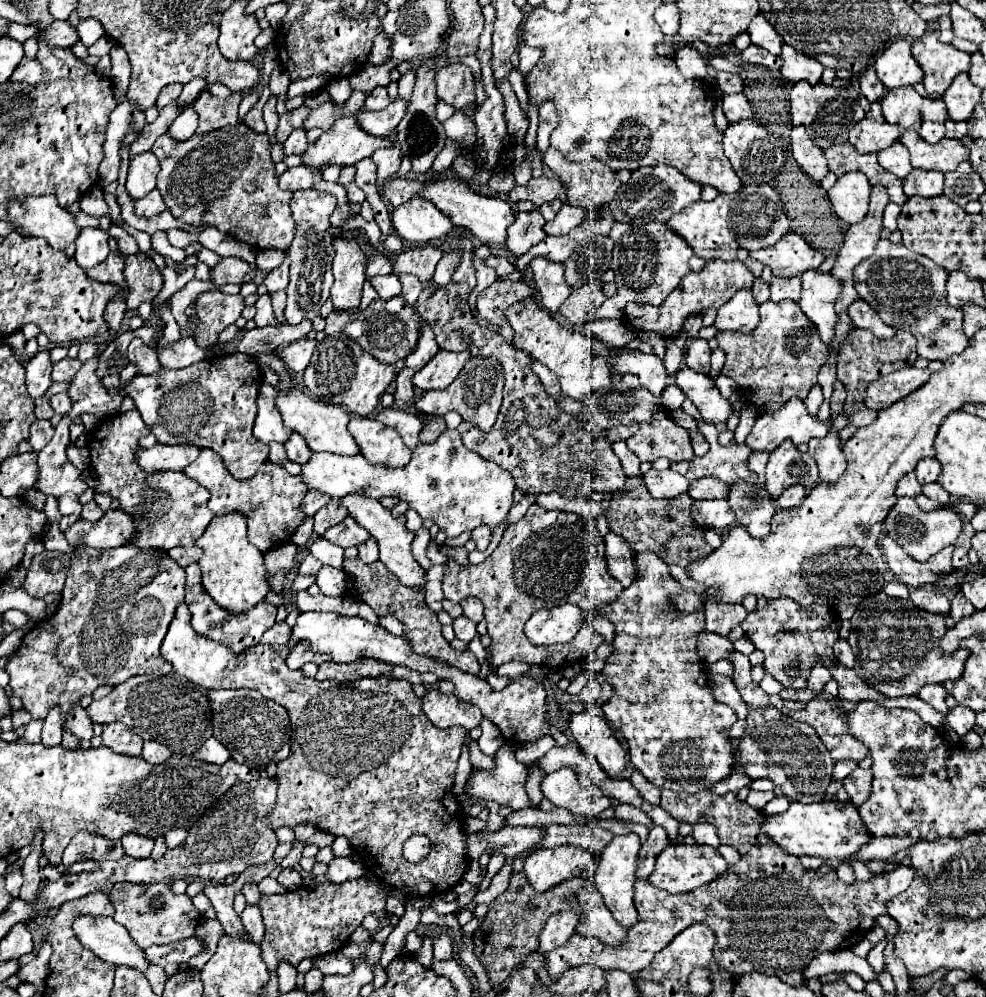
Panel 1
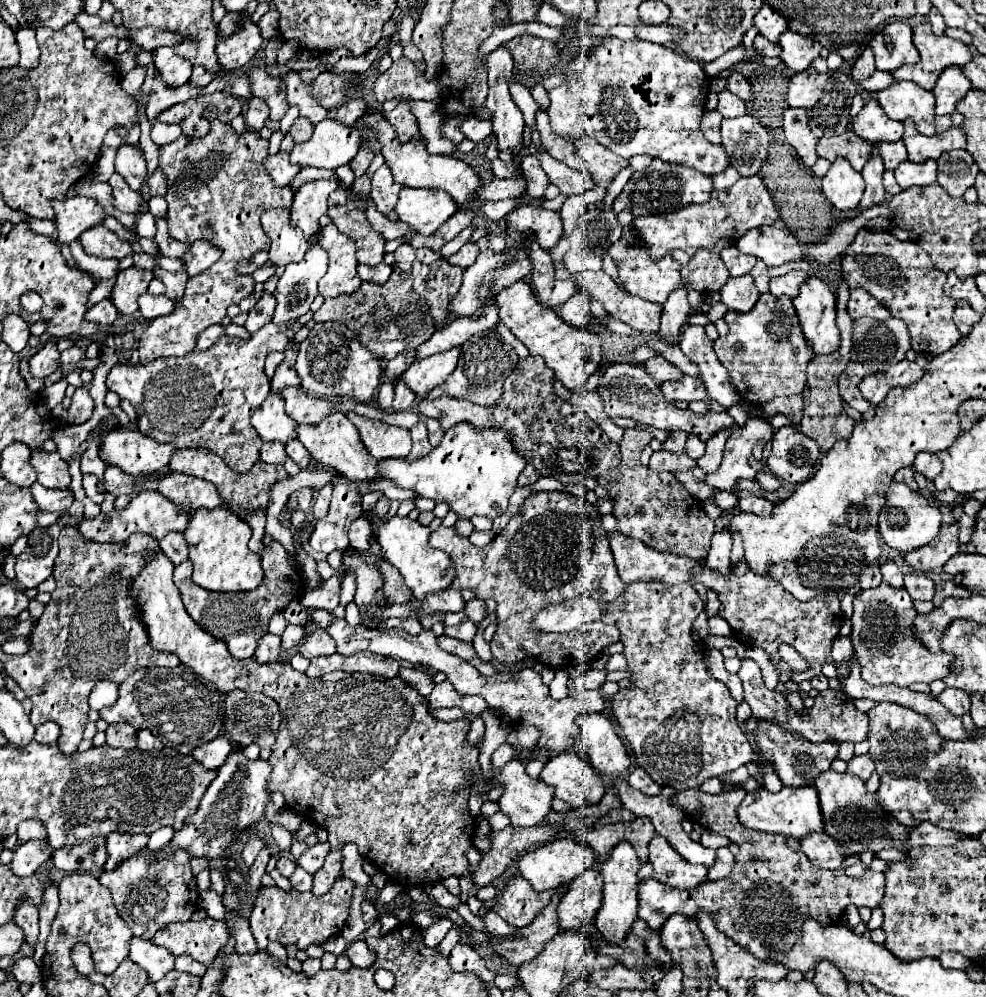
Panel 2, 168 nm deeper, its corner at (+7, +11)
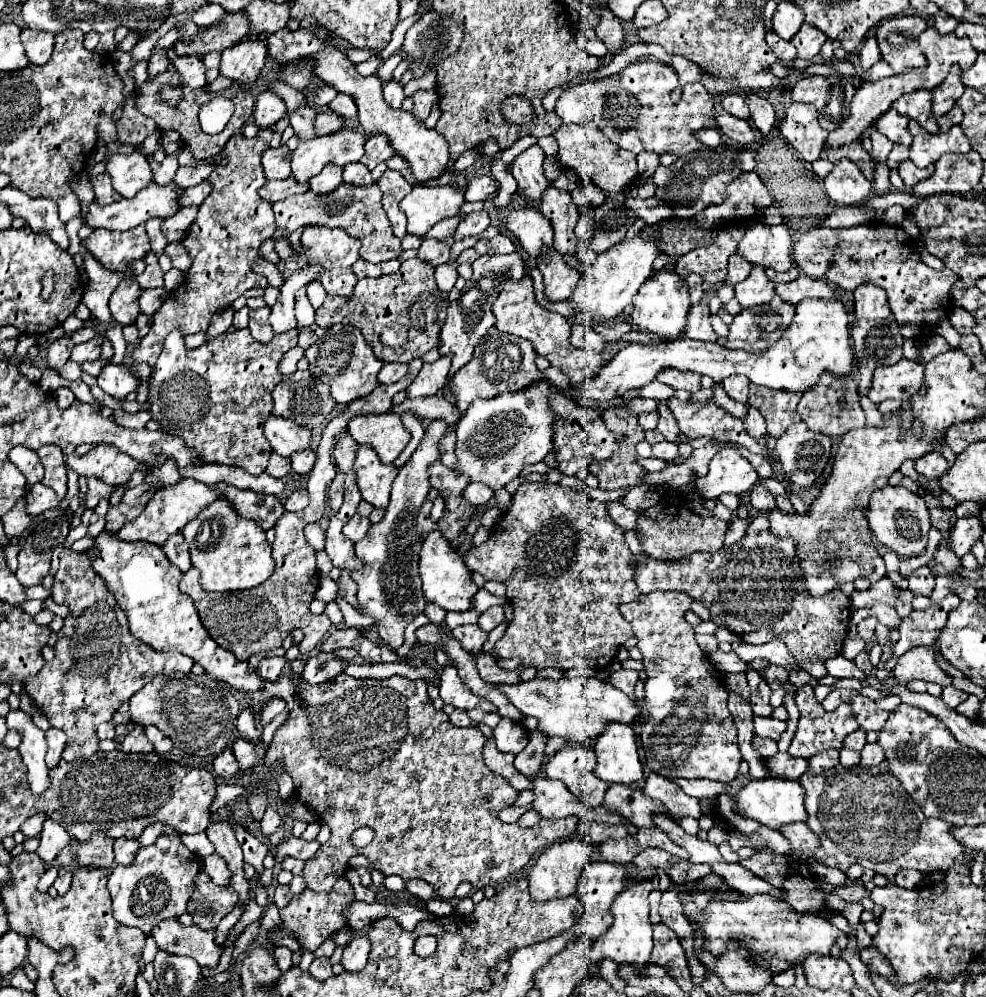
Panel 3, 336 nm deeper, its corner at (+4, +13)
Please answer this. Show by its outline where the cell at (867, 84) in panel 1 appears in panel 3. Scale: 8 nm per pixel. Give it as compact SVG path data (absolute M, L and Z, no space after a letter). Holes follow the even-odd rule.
M869 35L859 51L859 57L861 57L861 67L863 71L867 71L871 65L875 65L879 59L881 59L881 51L877 47L877 39L873 35Z

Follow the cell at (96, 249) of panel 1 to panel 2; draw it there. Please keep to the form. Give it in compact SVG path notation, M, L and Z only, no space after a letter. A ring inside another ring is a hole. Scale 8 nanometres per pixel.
M102 225L86 229L78 237L78 241L84 247L84 251L88 255L94 255L94 257L114 257L114 259L122 259L126 255L132 255L132 247L126 241L118 239L112 231L108 231Z

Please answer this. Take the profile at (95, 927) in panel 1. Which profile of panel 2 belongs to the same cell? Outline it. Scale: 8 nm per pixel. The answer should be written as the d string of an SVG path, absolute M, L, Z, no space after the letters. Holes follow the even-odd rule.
M132 937L130 941L130 955L128 955L136 965L140 965L152 981L162 979L170 969L174 969L174 955L164 949L158 947L150 941Z

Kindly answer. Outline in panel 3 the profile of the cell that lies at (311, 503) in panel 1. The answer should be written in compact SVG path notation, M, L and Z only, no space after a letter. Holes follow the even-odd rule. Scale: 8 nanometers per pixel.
M297 489L295 493L291 493L291 497L287 497L285 501L285 509L287 511L303 511L309 503L309 495L305 489Z

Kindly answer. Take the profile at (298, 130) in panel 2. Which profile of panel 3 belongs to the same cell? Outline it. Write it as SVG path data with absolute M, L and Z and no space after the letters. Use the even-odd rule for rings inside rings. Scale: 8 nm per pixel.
M327 111L327 113L319 113L317 115L317 121L315 121L317 125L317 135L331 135L331 133L337 133L337 131L341 131L341 129L345 129L347 127L347 123L345 123L345 119L341 117L341 115L335 115L333 111Z

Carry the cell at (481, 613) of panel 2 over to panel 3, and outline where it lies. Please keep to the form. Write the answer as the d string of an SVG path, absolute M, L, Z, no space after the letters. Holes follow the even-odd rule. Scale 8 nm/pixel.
M491 607L491 609L487 609L481 617L479 617L479 627L483 629L483 631L493 631L499 623L503 623L503 619L505 619L505 613L503 613L503 609L501 607Z

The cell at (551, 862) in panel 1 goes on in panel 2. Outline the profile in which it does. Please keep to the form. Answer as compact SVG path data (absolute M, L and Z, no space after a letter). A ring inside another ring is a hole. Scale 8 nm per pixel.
M556 839L552 843L544 843L538 849L522 855L518 861L518 869L520 869L520 875L528 879L536 891L546 891L562 883L574 881L584 869L592 867L594 861L596 861L594 851L588 845L580 845L572 839Z

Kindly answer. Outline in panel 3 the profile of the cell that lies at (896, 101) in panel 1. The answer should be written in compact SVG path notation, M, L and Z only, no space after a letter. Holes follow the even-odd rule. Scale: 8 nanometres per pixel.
M917 89L913 93L905 93L903 97L899 97L893 103L893 109L901 115L915 119L929 133L939 131L937 119L931 113L931 91L927 91L927 89Z

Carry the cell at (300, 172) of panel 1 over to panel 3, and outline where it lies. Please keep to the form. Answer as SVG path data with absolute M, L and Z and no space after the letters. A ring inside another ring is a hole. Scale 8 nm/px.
M281 145L263 153L263 169L267 179L287 179L291 175L291 149Z

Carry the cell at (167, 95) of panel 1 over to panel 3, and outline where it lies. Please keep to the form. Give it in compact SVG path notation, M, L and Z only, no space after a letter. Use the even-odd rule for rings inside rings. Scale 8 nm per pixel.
M169 55L171 57L171 63L175 65L175 69L181 73L181 79L183 79L183 85L187 87L205 87L207 81L205 81L205 65L201 59L195 59L195 57L187 57L187 59L177 59L175 55Z

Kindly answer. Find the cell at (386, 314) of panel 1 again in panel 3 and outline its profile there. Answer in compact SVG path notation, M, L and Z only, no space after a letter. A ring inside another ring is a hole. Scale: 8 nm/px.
M409 259L401 263L401 269L393 275L379 277L379 279L359 279L349 299L339 295L327 295L325 303L315 311L315 323L325 329L335 323L355 325L363 333L365 341L373 347L373 353L379 361L409 363L439 345L439 331L447 317L449 299L439 293L433 275L435 275L433 265L421 259ZM391 323L401 323L409 329L411 341L405 347L389 349L379 343L383 325L391 325Z

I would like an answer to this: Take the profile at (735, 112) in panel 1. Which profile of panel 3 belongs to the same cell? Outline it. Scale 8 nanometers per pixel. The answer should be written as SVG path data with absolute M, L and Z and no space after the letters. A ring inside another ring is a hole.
M725 95L721 99L723 109L727 109L731 115L739 117L739 119L749 119L749 107L743 99L743 95Z

